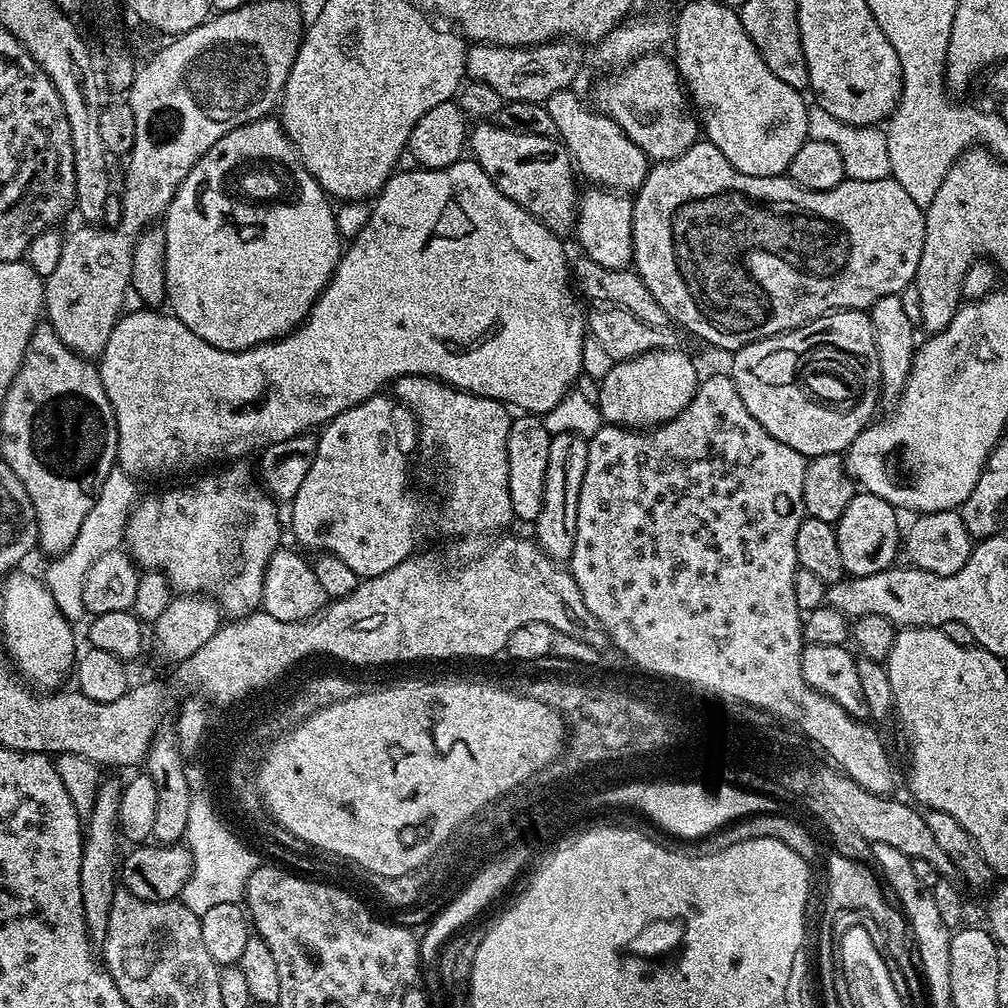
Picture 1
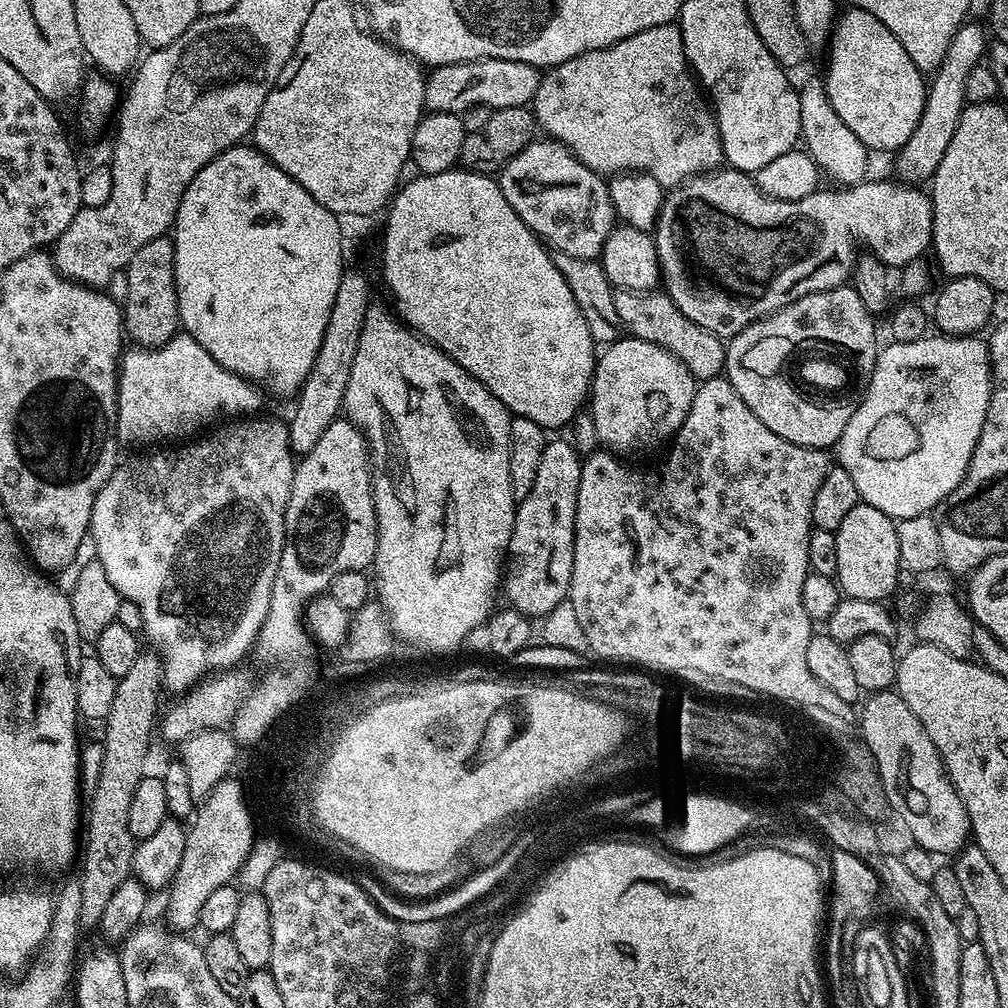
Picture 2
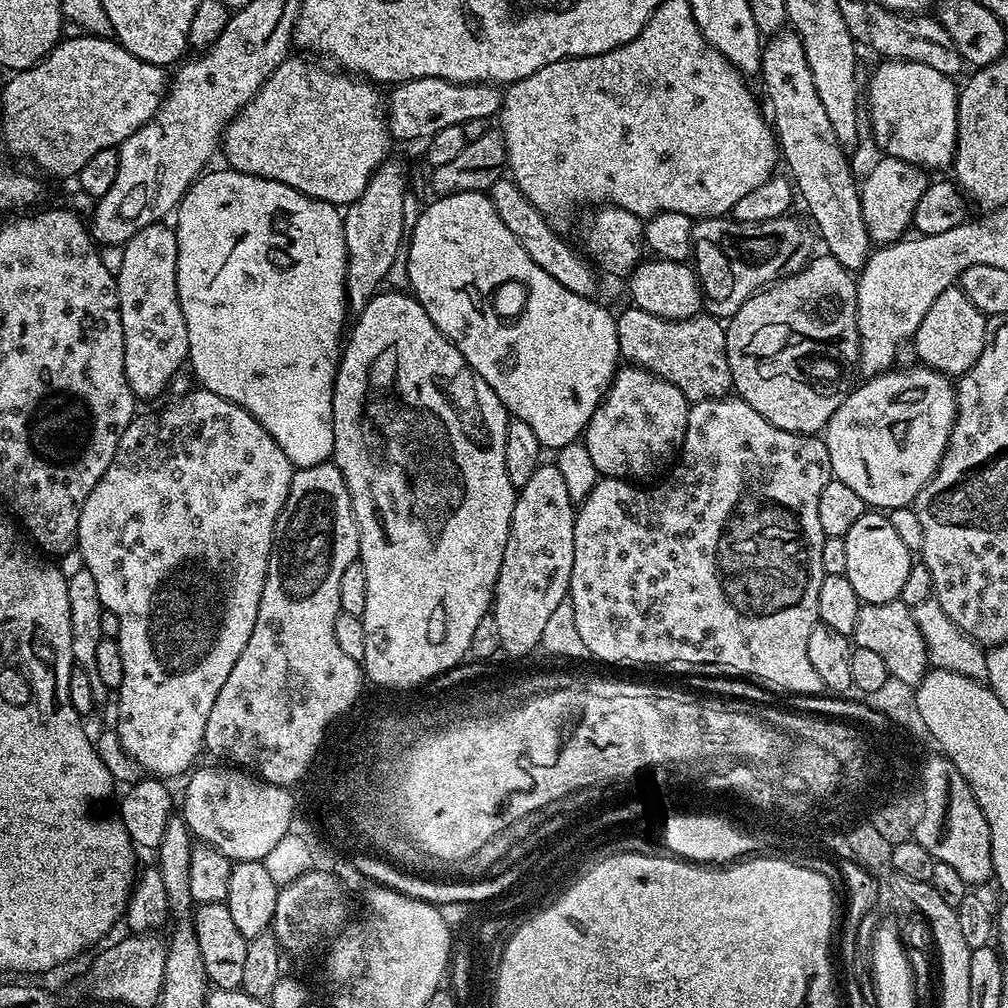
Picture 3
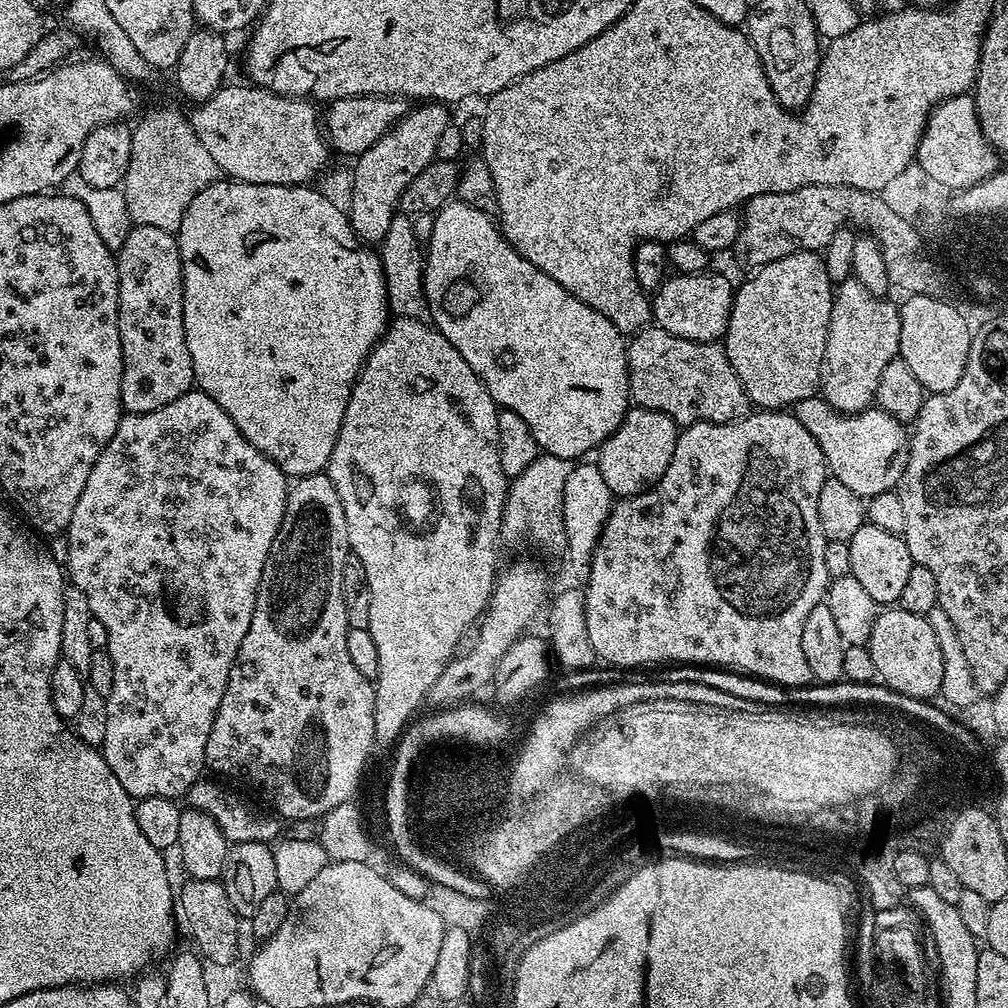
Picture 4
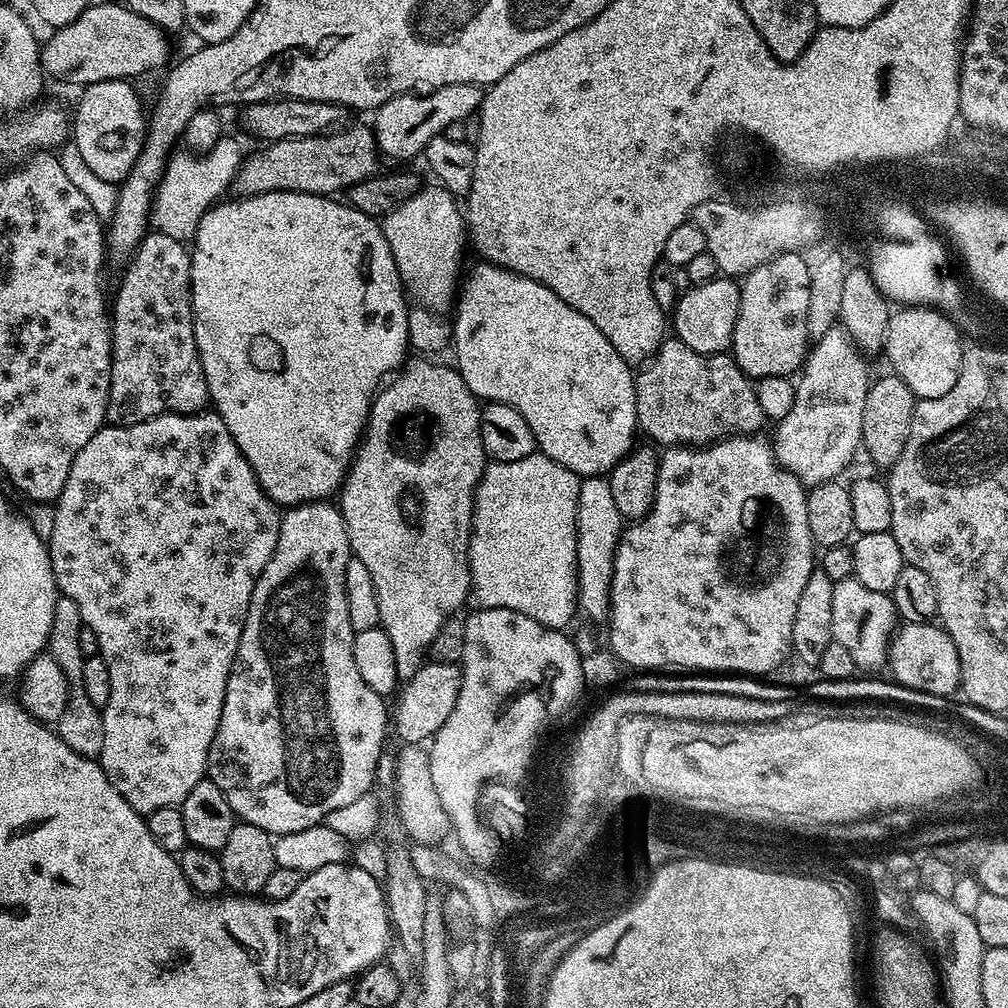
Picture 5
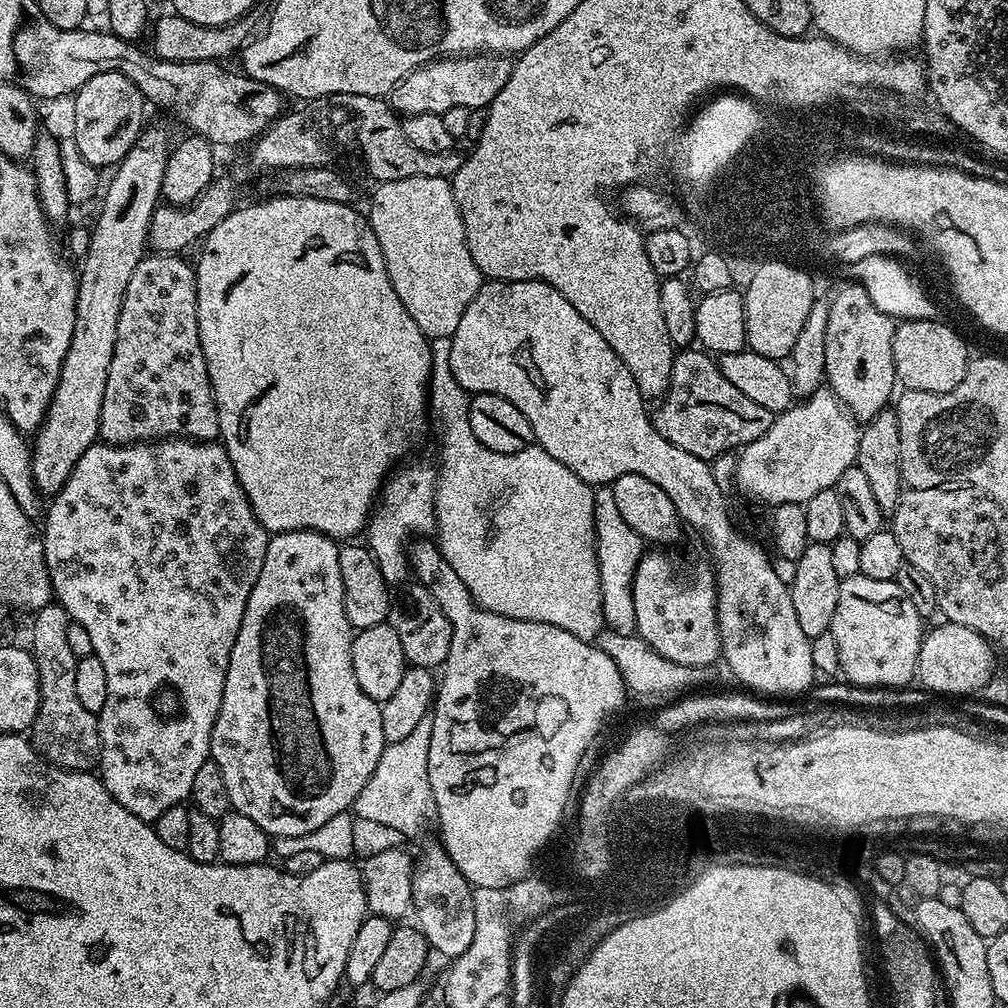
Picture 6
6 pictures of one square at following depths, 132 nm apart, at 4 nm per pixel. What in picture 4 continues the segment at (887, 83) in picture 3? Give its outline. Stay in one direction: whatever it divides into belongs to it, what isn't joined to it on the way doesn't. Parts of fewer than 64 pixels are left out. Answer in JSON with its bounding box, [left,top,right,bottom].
[915,95,1002,190]

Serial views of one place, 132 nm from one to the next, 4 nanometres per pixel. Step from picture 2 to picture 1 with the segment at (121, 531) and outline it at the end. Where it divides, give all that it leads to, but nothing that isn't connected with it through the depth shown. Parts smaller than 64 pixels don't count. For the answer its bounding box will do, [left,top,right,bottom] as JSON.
[124,466,281,618]

